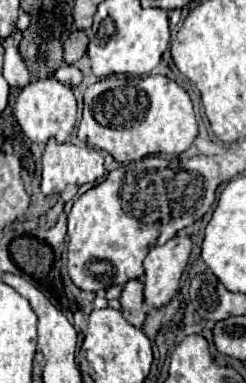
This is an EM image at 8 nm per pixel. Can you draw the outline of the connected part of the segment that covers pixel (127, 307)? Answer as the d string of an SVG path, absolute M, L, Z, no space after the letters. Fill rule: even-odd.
M128 280L124 284L120 302L122 302L124 318L132 326L142 328L144 320L146 320L146 312L144 312L144 284L140 280Z

